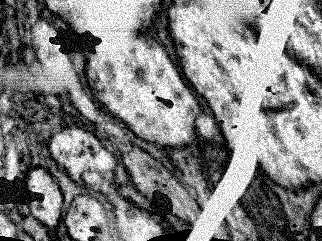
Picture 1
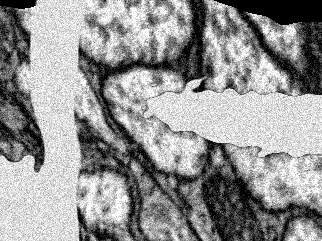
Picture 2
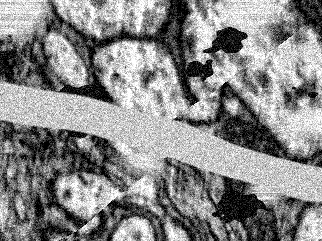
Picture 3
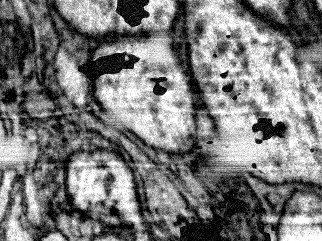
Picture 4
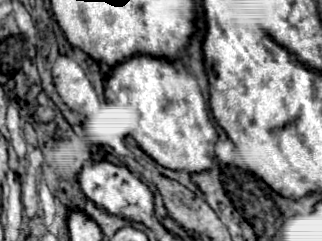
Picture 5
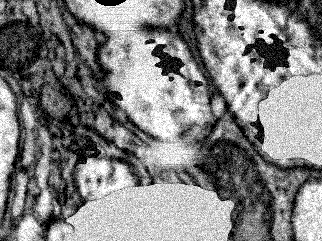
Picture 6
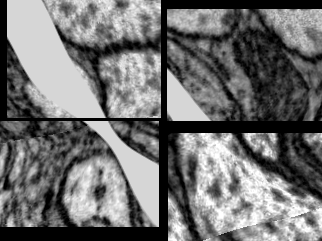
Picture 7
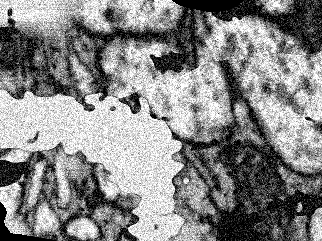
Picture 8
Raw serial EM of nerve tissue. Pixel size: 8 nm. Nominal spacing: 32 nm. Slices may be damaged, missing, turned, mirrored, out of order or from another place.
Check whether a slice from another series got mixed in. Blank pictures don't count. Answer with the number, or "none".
none

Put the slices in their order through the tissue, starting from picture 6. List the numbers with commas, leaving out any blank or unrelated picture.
6, 8, 4, 7, 2, 3, 5, 1

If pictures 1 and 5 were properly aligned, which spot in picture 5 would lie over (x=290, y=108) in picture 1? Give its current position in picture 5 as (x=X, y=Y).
(x=297, y=121)

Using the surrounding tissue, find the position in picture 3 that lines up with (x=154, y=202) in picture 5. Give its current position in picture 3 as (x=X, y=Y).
(x=159, y=189)

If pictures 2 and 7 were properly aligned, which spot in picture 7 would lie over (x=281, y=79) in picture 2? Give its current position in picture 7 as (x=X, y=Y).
(x=275, y=185)

